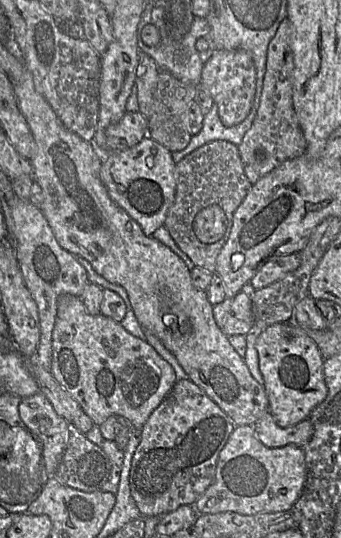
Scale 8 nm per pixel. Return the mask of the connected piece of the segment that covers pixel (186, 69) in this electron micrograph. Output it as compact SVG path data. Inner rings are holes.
M200 17L194 18L190 31L179 43L161 35L158 45L145 44L141 35L137 36L137 43L141 51L155 60L160 70L166 70L192 84L200 83L203 68L215 49L211 39L211 26L206 18ZM200 37L204 37L209 43L209 48L203 52L196 49L196 41Z

